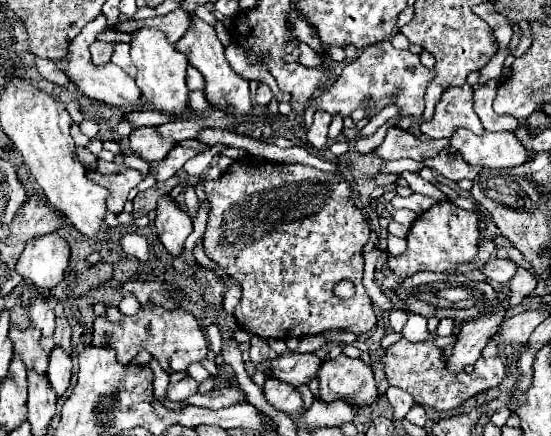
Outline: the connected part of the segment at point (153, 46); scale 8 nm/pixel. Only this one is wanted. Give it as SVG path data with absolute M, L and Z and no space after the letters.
M139 28L131 34L131 58L137 66L137 86L141 88L143 96L153 104L155 110L179 116L187 110L187 84L185 84L185 70L189 66L187 56L183 56L175 46L167 42L163 32Z

